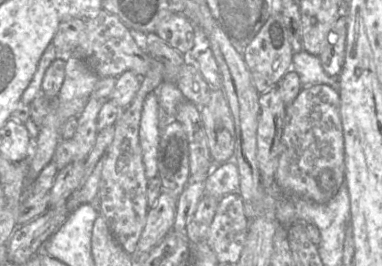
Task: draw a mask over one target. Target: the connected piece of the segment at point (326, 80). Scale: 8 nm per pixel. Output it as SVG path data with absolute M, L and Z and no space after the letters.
M304 50L295 53L292 58L292 69L299 75L302 88L326 84L339 93L340 85L337 76L330 76L323 70L319 56Z

